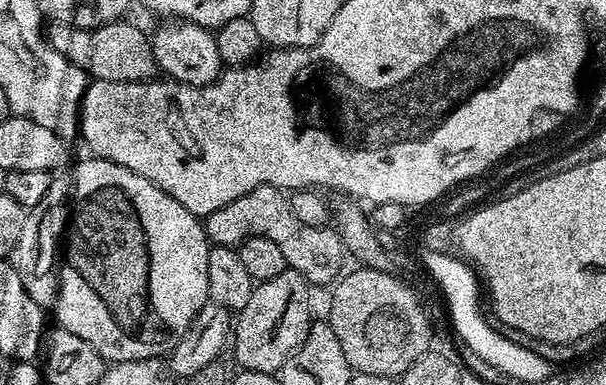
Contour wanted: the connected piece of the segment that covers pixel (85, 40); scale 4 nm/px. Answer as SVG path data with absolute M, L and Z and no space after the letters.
M118 19L96 26L95 31L83 31L81 27L69 23L55 23L47 31L49 45L58 54L66 58L72 65L96 80L109 82L148 82L158 76L157 61L154 59L152 44L147 33L143 33L137 26L127 23L128 20Z

